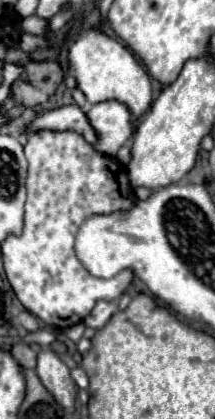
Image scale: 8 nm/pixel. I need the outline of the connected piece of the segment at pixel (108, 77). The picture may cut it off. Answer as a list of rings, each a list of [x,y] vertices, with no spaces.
[[[99,29],[83,31],[69,47],[69,61],[77,77],[77,87],[85,93],[89,103],[111,101],[111,99],[119,101],[129,107],[133,121],[143,117],[143,113],[151,107],[153,101],[151,79],[143,69],[143,65],[133,57],[133,53],[121,41],[107,37]]]

